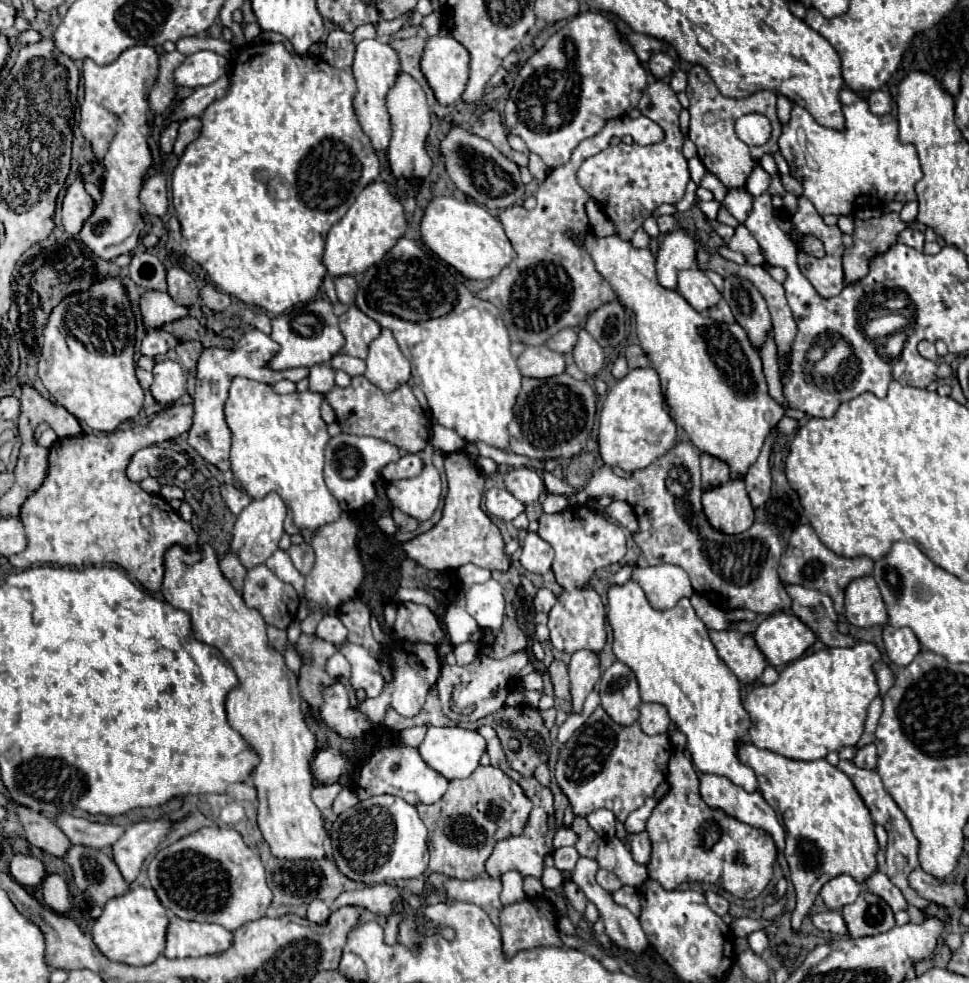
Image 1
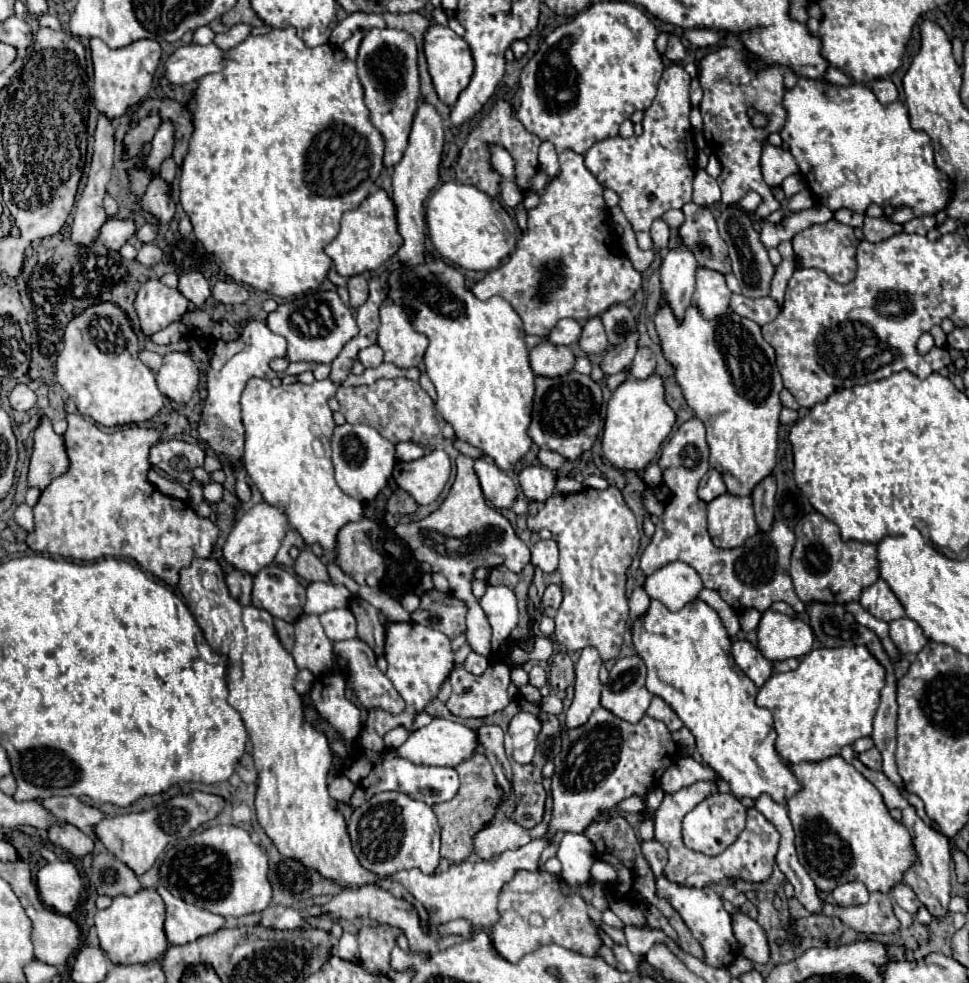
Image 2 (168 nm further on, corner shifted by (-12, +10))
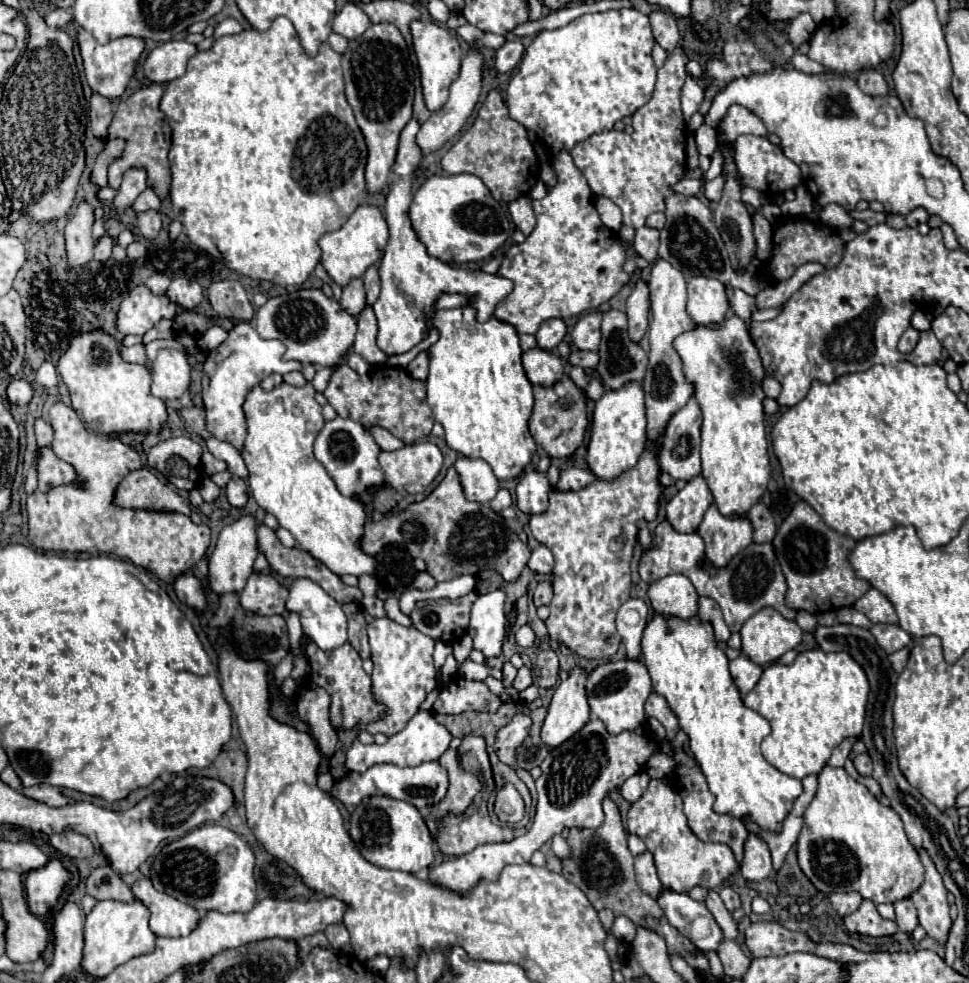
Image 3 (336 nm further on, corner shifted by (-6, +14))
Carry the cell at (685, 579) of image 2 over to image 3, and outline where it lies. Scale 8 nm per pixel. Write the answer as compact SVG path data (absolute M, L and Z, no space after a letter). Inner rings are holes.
M671 573L651 581L647 595L651 599L651 607L663 615L677 615L687 619L697 613L699 595L685 575Z

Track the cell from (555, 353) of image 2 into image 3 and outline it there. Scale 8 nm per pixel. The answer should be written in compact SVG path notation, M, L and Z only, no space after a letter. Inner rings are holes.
M541 347L523 353L523 369L533 385L545 387L557 383L565 375L563 359L555 351L547 351Z

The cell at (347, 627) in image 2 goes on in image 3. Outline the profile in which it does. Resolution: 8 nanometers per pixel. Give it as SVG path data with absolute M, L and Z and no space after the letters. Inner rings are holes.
M295 579L295 583L289 589L289 599L287 599L287 611L297 611L301 625L305 629L305 635L317 643L323 651L331 651L347 641L347 617L341 609L341 605L329 597L317 583L311 579Z

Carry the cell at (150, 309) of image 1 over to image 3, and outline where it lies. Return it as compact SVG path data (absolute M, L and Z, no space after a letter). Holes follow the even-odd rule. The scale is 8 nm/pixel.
M137 285L123 301L117 313L117 327L123 335L145 335L161 319L173 319L177 305L165 295L151 293L145 285Z

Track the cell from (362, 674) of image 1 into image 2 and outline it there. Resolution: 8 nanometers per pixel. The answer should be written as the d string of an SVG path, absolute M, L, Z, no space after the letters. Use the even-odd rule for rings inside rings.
M359 639L339 641L339 643L333 643L333 653L339 655L347 663L347 673L349 673L347 685L351 687L351 691L355 693L355 697L359 699L359 703L367 711L371 711L371 709L383 709L387 713L399 715L405 709L405 701L399 697L399 693L391 685L391 681L387 681L387 677L377 669L377 665L375 665L375 653L371 651L371 647L367 643L359 641Z

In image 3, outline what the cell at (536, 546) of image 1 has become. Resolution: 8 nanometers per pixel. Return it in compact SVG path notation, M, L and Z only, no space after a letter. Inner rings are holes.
M539 545L539 547L531 553L527 565L529 565L531 571L535 571L535 573L539 573L539 575L547 575L547 573L551 573L551 571L553 571L553 565L555 565L551 549L545 547L545 545Z

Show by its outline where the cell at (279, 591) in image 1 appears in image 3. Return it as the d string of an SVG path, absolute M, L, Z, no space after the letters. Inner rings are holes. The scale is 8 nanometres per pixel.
M253 573L239 599L247 611L259 615L283 615L287 611L285 597L289 597L289 589L271 573Z

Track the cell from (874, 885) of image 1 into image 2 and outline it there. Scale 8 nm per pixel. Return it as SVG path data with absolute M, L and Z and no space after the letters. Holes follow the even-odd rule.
M899 883L899 885L891 891L891 897L893 897L893 901L895 901L899 907L903 907L907 913L917 915L917 909L919 909L921 905L919 905L919 899L915 897L915 893L913 893L911 887L907 887L905 883Z

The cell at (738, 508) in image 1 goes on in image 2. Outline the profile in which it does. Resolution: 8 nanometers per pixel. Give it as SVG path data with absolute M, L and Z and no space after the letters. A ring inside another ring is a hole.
M723 493L711 503L707 503L707 527L715 547L741 547L749 537L759 531L753 515L751 497L741 499Z

